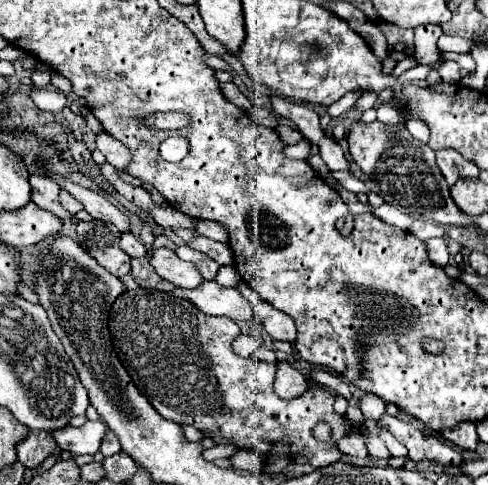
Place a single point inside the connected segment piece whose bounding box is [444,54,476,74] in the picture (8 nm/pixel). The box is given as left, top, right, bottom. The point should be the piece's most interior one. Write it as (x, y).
(464, 60)

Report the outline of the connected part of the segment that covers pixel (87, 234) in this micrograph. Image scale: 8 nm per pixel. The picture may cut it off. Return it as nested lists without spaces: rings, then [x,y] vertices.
[[[102,220],[78,222],[78,244],[94,256],[110,274],[122,278],[130,272],[130,256],[120,250],[120,230],[114,224]]]

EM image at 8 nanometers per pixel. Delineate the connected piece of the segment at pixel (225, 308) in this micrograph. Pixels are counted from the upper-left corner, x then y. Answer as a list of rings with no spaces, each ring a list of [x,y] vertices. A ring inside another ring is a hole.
[[[204,280],[198,288],[192,290],[176,288],[172,294],[192,302],[198,310],[206,312],[208,316],[226,316],[234,322],[250,320],[254,316],[252,304],[236,288],[224,288],[214,280]]]

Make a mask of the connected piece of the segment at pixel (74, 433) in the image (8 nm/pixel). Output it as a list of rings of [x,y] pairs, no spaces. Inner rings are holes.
[[[98,420],[98,422],[86,422],[80,428],[64,426],[50,434],[62,450],[68,450],[72,456],[80,456],[80,454],[96,454],[100,450],[104,432],[106,424]]]

